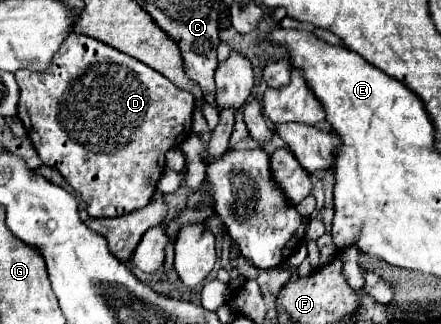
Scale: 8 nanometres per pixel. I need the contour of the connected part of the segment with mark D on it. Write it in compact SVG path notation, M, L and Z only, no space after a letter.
M68 35L48 71L16 71L16 83L20 87L18 117L28 131L28 139L36 147L42 163L58 169L82 195L86 211L92 217L118 217L146 207L164 173L164 153L180 147L192 131L192 93L178 89L142 61L92 37Z

